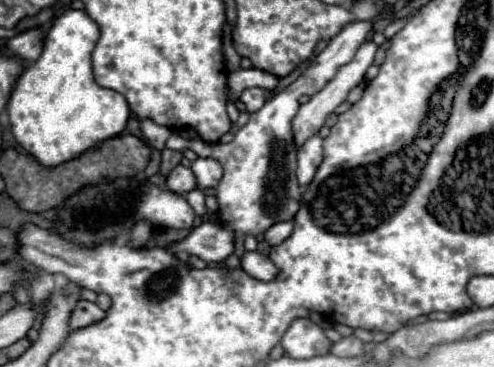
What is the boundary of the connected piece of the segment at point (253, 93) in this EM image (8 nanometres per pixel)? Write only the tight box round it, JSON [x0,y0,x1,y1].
[240,88,266,112]

